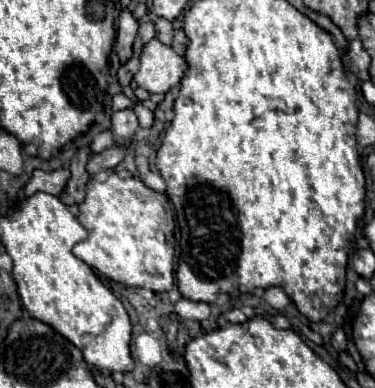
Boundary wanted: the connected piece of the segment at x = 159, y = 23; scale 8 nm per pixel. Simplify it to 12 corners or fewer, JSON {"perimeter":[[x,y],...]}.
{"perimeter":[[157,19],[157,39],[165,45],[173,41],[173,27],[167,19]]}

